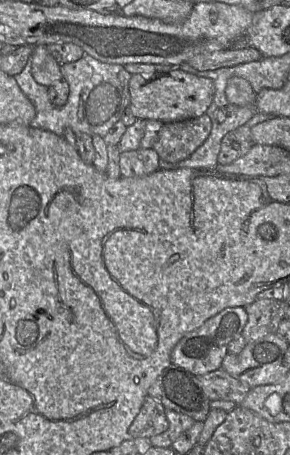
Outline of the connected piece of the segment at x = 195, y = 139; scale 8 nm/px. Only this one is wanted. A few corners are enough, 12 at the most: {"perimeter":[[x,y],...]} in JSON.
{"perimeter":[[212,122],[165,123],[152,148],[179,163],[205,142]]}

